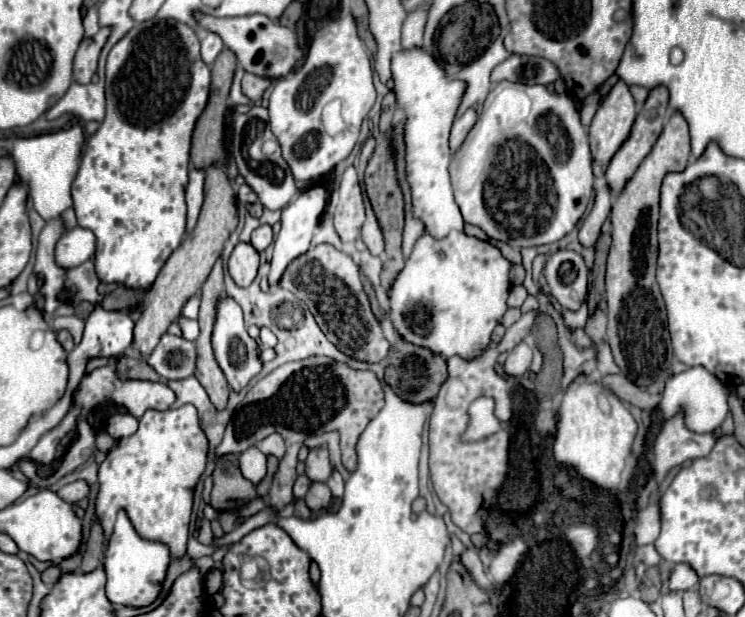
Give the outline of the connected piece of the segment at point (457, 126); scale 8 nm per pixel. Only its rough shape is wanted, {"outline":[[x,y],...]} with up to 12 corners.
{"outline":[[469,108],[455,120],[451,130],[451,152],[463,144],[477,114]]}

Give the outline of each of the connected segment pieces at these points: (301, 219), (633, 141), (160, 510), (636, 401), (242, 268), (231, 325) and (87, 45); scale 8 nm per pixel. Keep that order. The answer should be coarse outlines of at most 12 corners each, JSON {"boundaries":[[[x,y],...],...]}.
{"boundaries":[[[323,186],[297,196],[281,214],[269,286],[311,246],[329,194]],[[667,88],[649,92],[605,180],[613,194],[633,178],[657,142],[669,108]],[[147,410],[99,466],[95,516],[185,556],[207,438]],[[621,374],[601,378],[619,400],[653,410],[659,404],[657,394],[647,394]],[[239,242],[227,262],[235,284],[249,286],[257,276],[259,252]],[[217,302],[211,346],[235,392],[261,370],[241,306]],[[109,28],[81,42],[73,60],[73,78],[89,84]]]}

